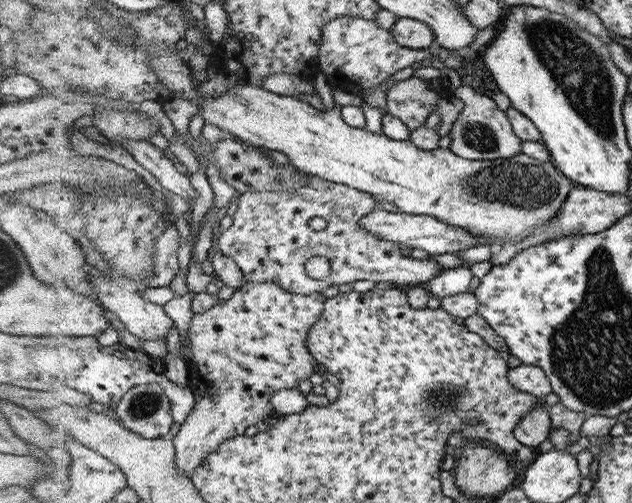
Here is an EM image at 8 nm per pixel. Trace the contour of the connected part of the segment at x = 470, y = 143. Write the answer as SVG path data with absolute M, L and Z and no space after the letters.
M468 84L460 85L453 95L464 101L465 107L450 128L451 146L455 155L470 160L507 159L522 153L523 141L516 135L508 115L497 108L491 94L479 95Z

